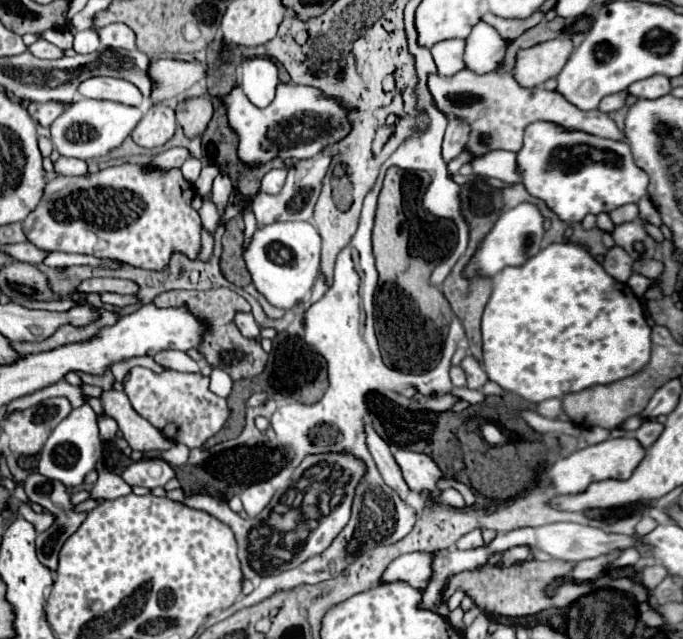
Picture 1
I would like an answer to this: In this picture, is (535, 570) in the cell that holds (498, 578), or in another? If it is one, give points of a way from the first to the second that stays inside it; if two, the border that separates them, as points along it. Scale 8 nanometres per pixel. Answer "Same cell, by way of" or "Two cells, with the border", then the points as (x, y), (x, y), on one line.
Same cell, by way of (517, 581)

